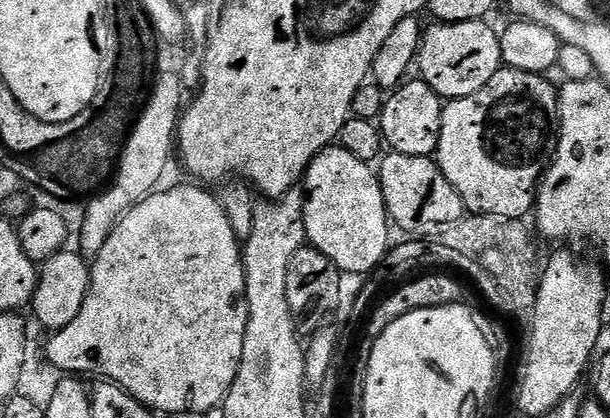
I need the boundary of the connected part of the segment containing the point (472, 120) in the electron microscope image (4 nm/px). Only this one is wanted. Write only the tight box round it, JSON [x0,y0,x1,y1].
[436,67,560,219]

